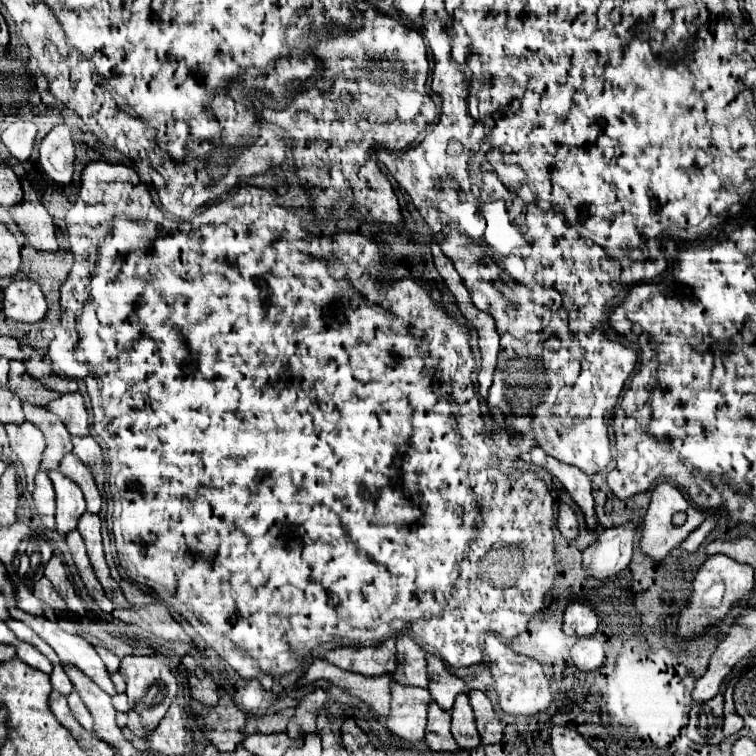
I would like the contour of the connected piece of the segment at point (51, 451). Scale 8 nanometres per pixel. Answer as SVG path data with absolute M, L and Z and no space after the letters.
M26 401L22 403L22 407L26 413L26 421L34 423L46 437L46 449L42 455L42 471L56 469L58 463L62 461L62 455L66 455L66 451L72 451L72 441L70 441L72 437L66 425L58 419L58 415L54 415L46 407L38 407Z

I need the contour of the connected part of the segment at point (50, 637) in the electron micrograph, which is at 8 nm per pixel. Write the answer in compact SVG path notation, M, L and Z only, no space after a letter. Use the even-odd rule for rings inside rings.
M8 601L8 611L10 611L10 617L26 621L56 651L56 655L60 657L62 663L70 663L70 665L78 667L84 675L88 675L94 683L98 683L98 687L102 687L108 695L116 695L116 687L114 687L102 659L98 657L94 647L84 637L70 635L48 619L34 619L32 615L18 611L18 607L14 607L12 601Z

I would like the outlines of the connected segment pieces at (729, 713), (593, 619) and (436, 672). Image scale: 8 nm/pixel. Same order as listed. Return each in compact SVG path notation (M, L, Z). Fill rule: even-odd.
M730 687L724 691L724 699L726 699L726 705L724 705L724 735L730 737L730 735L738 733L744 727L744 719L734 709L732 689Z
M572 597L570 603L564 609L564 623L562 623L562 631L572 635L592 635L598 627L598 617L596 613L580 599Z
M428 655L428 677L430 677L430 695L432 699L442 707L442 709L452 709L454 707L454 701L460 693L468 693L468 687L466 683L448 673L444 667L440 667L440 661L438 657L434 655Z

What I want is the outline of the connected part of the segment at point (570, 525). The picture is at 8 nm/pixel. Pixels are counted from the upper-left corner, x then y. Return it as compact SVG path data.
M566 503L560 505L560 511L558 511L558 521L556 521L560 533L566 537L566 539L574 539L578 535L578 517L574 513L574 509Z

